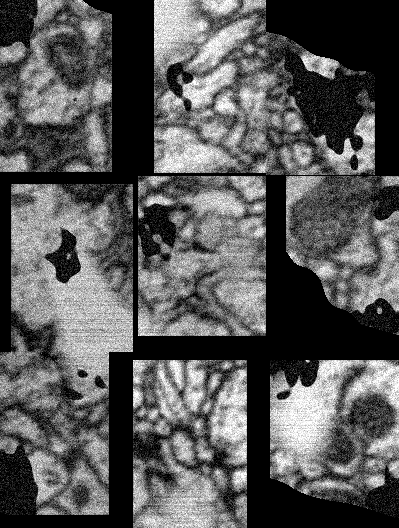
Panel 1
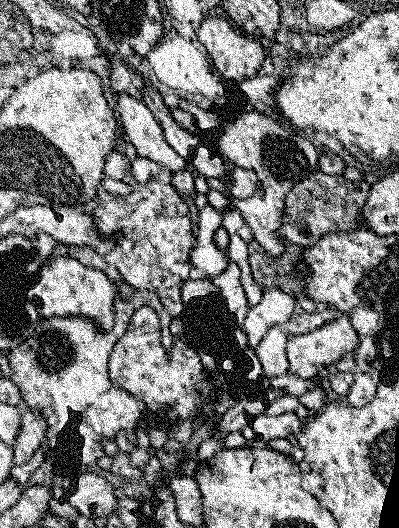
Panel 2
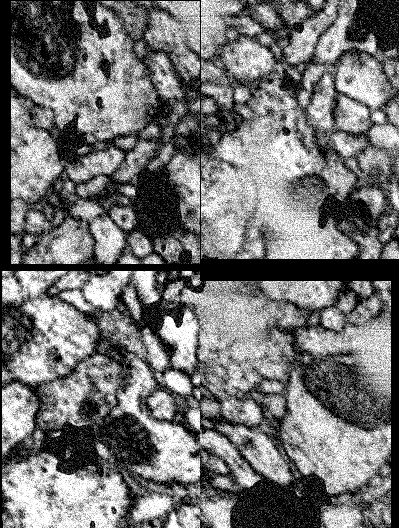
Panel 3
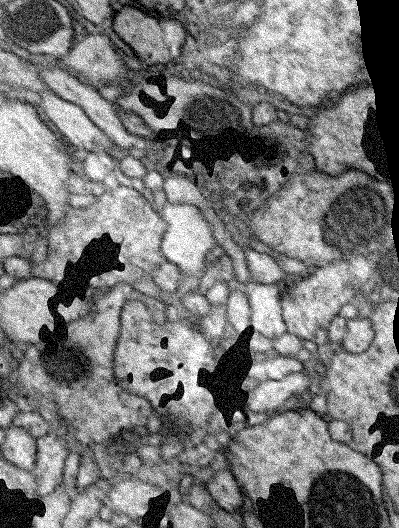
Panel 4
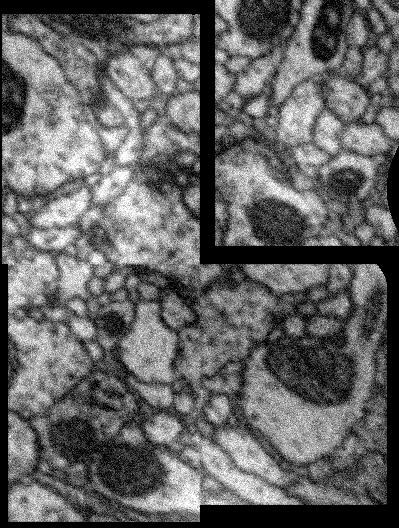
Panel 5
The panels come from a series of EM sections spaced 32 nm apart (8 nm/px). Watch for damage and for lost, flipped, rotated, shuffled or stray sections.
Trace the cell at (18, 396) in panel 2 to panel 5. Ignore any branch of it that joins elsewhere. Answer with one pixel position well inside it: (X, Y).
(306, 153)

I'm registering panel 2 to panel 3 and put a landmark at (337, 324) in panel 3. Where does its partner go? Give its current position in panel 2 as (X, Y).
(41, 237)

